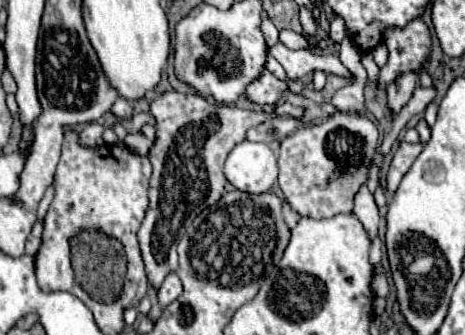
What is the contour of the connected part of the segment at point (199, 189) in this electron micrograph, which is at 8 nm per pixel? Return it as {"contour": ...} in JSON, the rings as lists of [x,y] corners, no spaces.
{"contour":[[[175,90],[155,98],[147,112],[155,118],[155,142],[149,150],[153,174],[149,180],[149,208],[137,236],[149,284],[159,288],[165,276],[177,270],[177,240],[203,208],[219,202],[227,182],[223,174],[227,154],[267,114],[209,104],[197,94],[179,94]]]}

